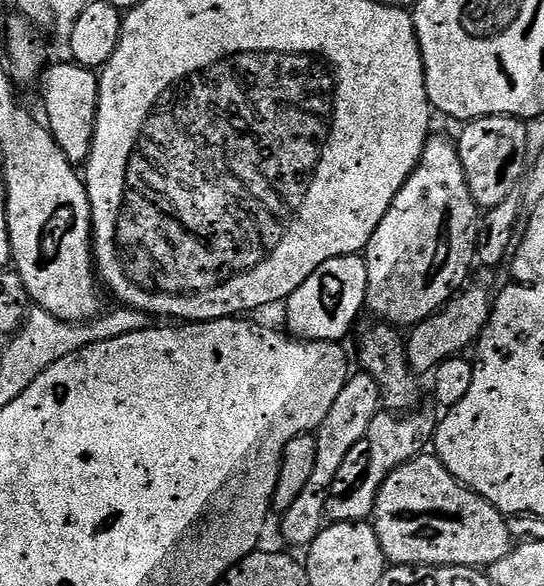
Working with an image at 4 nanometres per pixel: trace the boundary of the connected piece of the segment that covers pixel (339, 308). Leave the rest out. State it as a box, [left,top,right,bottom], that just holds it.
[286,253,368,342]

